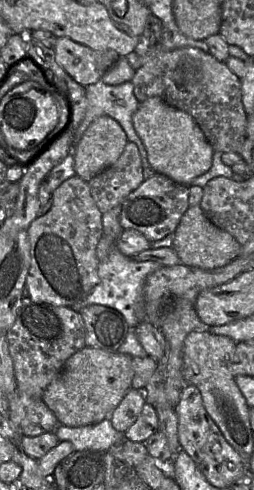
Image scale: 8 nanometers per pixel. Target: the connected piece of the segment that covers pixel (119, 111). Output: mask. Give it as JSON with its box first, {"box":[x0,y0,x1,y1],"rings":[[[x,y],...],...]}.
{"box":[74,80,149,169],"rings":[[[99,80],[85,87],[87,109],[83,121],[74,131],[74,145],[82,138],[90,124],[100,116],[110,116],[123,128],[129,142],[134,143],[141,156],[143,169],[149,161],[145,146],[133,126],[133,115],[139,108],[131,81],[119,85],[108,85]]]}

